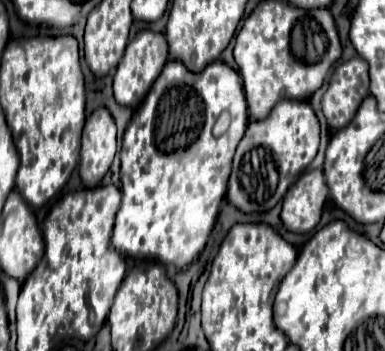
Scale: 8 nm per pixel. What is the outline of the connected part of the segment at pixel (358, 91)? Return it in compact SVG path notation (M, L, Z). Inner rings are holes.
M359 56L335 68L329 88L323 94L321 108L331 130L341 130L351 122L363 98L369 96L367 62Z

